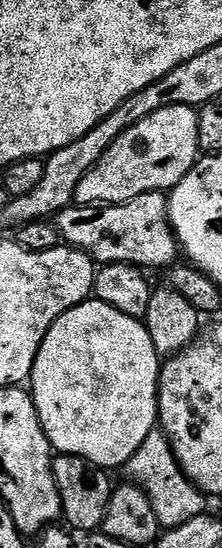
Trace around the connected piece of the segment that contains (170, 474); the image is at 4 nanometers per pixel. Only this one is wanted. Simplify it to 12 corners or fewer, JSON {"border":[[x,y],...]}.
{"border":[[163,430],[126,466],[161,529],[205,515],[206,497],[180,469]]}

